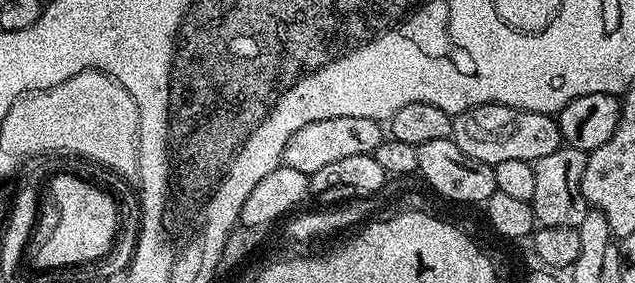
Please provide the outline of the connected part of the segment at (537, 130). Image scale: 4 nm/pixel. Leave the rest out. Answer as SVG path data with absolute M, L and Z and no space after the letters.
M478 105L454 114L450 138L465 155L473 155L473 159L493 166L505 159L525 159L534 163L545 159L545 155L553 155L553 151L563 145L559 122L552 114L504 105Z

